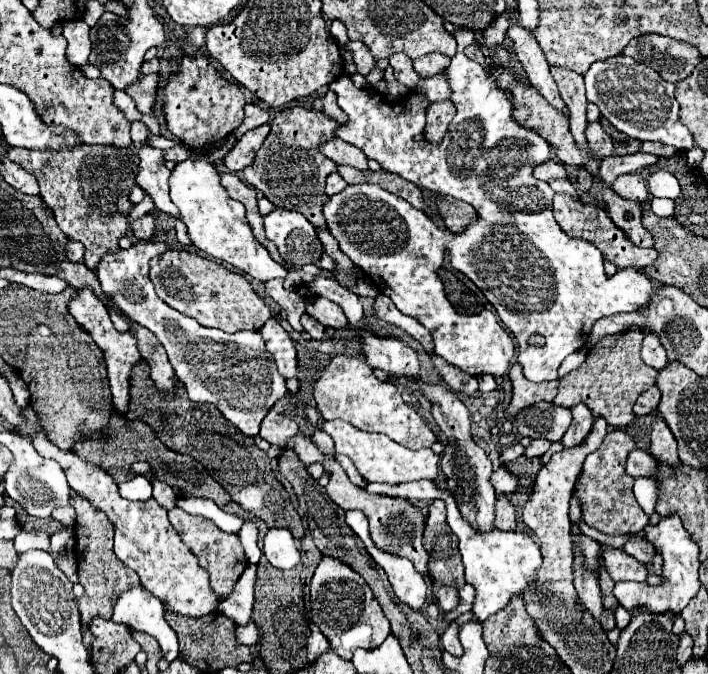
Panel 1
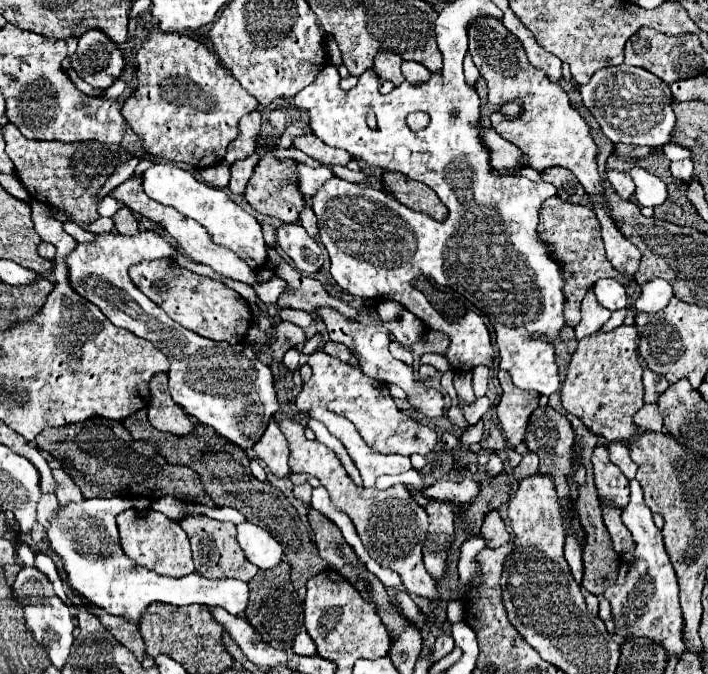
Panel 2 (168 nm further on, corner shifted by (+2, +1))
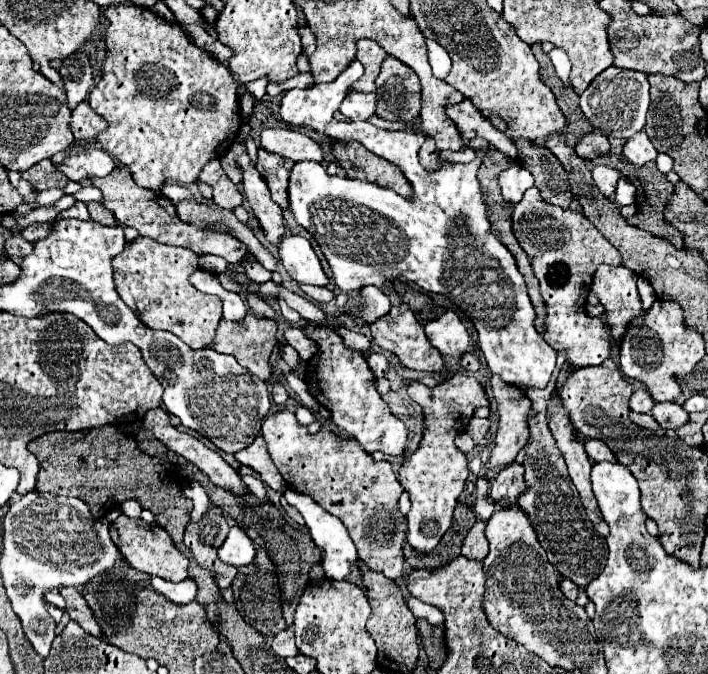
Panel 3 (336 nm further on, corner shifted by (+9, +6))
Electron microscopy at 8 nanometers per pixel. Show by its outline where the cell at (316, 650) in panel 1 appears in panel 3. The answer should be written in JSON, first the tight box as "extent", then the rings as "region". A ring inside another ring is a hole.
{"extent":[271,627,299,657],"region":[[[287,627],[287,629],[279,631],[279,633],[273,637],[271,649],[273,649],[279,657],[295,657],[295,655],[299,655],[299,649],[295,647],[295,635],[293,635],[293,629]]]}

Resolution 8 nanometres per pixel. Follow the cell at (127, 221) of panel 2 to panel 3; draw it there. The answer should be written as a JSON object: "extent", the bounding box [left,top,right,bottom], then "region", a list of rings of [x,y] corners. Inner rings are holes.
{"extent":[87,203,117,227],"region":[[[87,203],[87,209],[89,209],[89,217],[101,225],[111,225],[115,227],[117,225],[117,219],[115,215],[111,215],[111,211],[107,211],[107,207],[103,207],[103,203]]]}

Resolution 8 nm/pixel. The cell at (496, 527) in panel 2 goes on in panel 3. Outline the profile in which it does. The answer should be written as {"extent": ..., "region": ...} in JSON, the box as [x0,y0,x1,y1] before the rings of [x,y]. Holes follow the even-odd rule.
{"extent":[463,521,489,559],"region":[[[475,521],[475,525],[471,527],[471,531],[467,533],[465,541],[463,541],[463,555],[467,555],[469,559],[483,559],[487,555],[489,547],[487,547],[487,537],[485,537],[485,523]]]}

